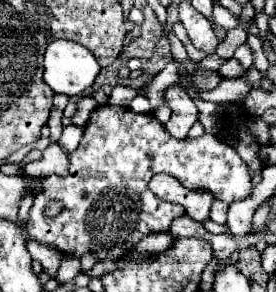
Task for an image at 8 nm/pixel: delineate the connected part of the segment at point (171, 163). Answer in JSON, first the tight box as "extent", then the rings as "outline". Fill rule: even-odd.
{"extent":[26,104,254,262],"outline":[[[104,104],[104,106],[94,108],[90,114],[82,142],[72,152],[70,174],[66,174],[62,178],[46,176],[42,180],[42,190],[36,194],[34,206],[30,210],[30,220],[26,222],[26,232],[32,240],[60,250],[66,258],[82,258],[84,254],[92,254],[98,262],[118,260],[120,256],[132,252],[132,248],[142,238],[146,238],[150,234],[168,232],[172,220],[176,220],[184,214],[182,204],[164,202],[164,200],[156,198],[154,192],[148,190],[148,180],[158,172],[166,172],[166,174],[178,178],[188,188],[210,190],[212,194],[216,194],[220,200],[224,200],[228,204],[246,200],[254,190],[254,184],[250,180],[248,166],[244,164],[244,160],[238,156],[238,152],[234,148],[216,140],[212,134],[204,134],[194,140],[192,138],[176,140],[166,132],[164,124],[160,124],[154,114],[136,114],[128,108]],[[52,200],[62,200],[66,206],[58,216],[48,218],[46,208],[48,208],[48,202],[52,202]]]}

